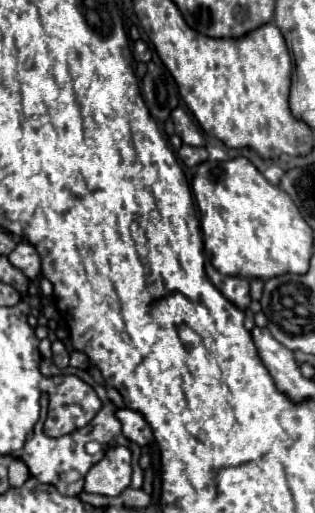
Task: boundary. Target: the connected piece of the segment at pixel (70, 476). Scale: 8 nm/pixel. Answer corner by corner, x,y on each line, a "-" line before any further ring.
44,358
44,360
42,360
40,372
42,372
44,376
48,376
48,378
50,378
50,376
60,376
60,374
76,374
78,378
82,378
84,382
88,382
88,384
96,390
98,398
102,400
102,410
94,416
94,420
92,420
88,426
84,426
84,428
80,428
80,430
74,430
74,432
70,432
70,434
66,434
66,436
62,436
62,438
48,438
48,436
42,432
42,426
44,426
44,420
46,420
46,412
48,412
48,394
42,394
42,398
40,398
40,406
42,406
42,410
40,410
40,420
36,422
36,426
34,426
30,438
26,440
24,448
18,452
18,458
28,466
30,474
32,474
34,478
46,482
46,484
54,484
54,486
58,488
58,492
62,492
62,496
78,496
78,494
82,492
82,488
84,488
84,476
86,476
88,468
94,464
94,456
90,456
90,454
86,452
86,444
88,444
88,442
94,442
94,440
110,440
110,442
114,442
114,444
122,444
122,446
132,448
132,454
134,454
134,456
132,456
132,470
134,470
134,472
132,472
132,484
130,484
130,488
136,488
136,490
142,488
144,472
142,472
142,468
138,466
140,446
134,444
134,442
130,442
130,440
126,440
126,438
122,436
122,424
118,424
118,418
114,416
114,412
116,412
118,408
116,408
116,406
112,404
112,400
106,396
104,386
96,384
94,378
92,378
86,370
72,368
72,366
68,366
68,368
58,368
58,366
52,362
52,358

